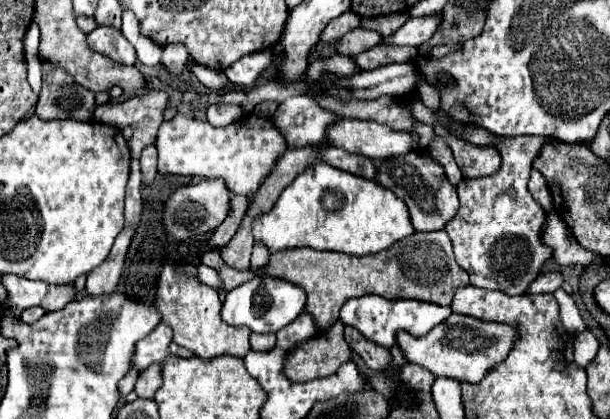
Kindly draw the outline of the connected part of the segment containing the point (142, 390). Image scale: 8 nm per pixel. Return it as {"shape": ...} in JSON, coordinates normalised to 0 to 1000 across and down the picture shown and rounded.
{"shape":[[[251,866],[244,881],[231,890],[231,905],[225,905],[221,938],[234,952],[251,952],[254,933],[264,924],[264,866]]]}

